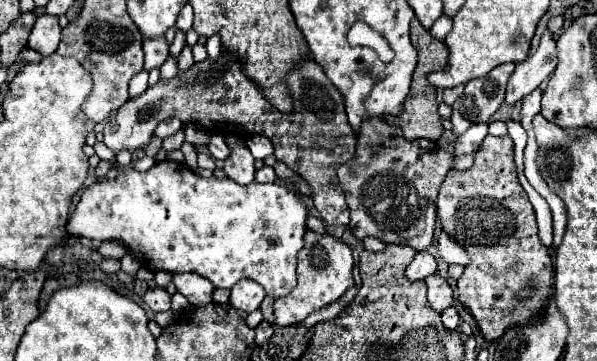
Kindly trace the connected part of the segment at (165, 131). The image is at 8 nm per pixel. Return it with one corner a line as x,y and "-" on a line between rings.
163,120
163,124
159,124
159,128
155,128
155,136
157,138
169,138
173,136
177,130
181,130
181,122
179,120

